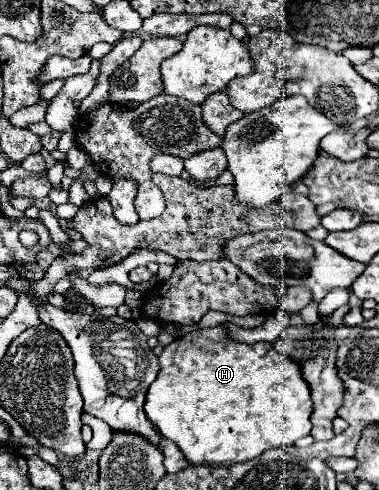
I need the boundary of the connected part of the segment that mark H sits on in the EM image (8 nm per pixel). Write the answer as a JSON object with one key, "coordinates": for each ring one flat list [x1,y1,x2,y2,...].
{"coordinates":[[223,326,195,330,165,346,159,356,159,374,147,390,147,418,173,440,191,464,237,464,247,462,269,448,287,448,311,432,311,388,301,368,271,342,241,344,227,338]]}

